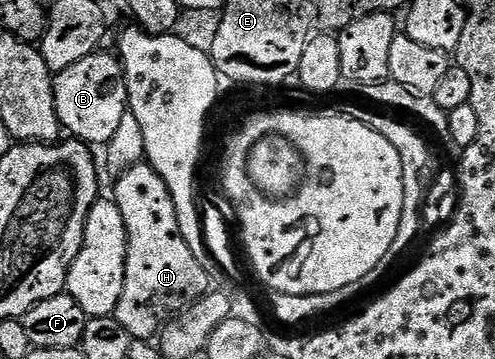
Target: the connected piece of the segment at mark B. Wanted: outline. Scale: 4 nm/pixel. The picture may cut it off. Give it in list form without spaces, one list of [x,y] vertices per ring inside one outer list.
[[[106,50],[94,52],[81,58],[73,66],[58,73],[55,81],[55,105],[57,118],[72,137],[82,140],[88,146],[106,146],[117,134],[121,118],[129,113],[127,107],[127,87],[123,77],[123,66],[118,55],[111,56]]]

